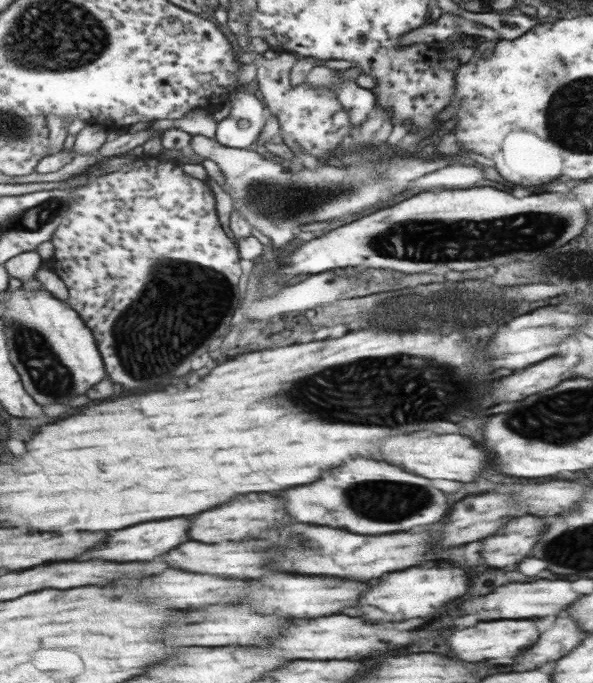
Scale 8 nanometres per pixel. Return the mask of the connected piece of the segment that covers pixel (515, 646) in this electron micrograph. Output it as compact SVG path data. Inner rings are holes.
M492 620L492 622L480 622L472 628L458 630L450 636L450 656L456 656L460 660L468 662L482 662L490 658L514 658L518 654L524 654L524 648L534 646L534 642L540 638L540 630L536 628L534 620Z

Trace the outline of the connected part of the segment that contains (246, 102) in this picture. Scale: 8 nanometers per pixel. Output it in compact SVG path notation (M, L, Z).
M242 90L230 94L227 101L232 103L232 109L227 118L217 123L215 139L230 148L249 148L266 126L266 108L256 96Z

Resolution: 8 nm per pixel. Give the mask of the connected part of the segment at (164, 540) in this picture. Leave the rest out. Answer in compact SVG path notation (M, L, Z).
M188 518L138 524L134 528L126 528L126 530L114 532L112 540L108 544L104 544L104 548L96 548L96 552L92 552L92 556L88 556L88 560L96 560L96 558L126 560L126 562L154 560L154 558L158 558L158 556L162 556L162 554L166 554L166 552L182 546L188 540L188 528L190 528L190 520Z

